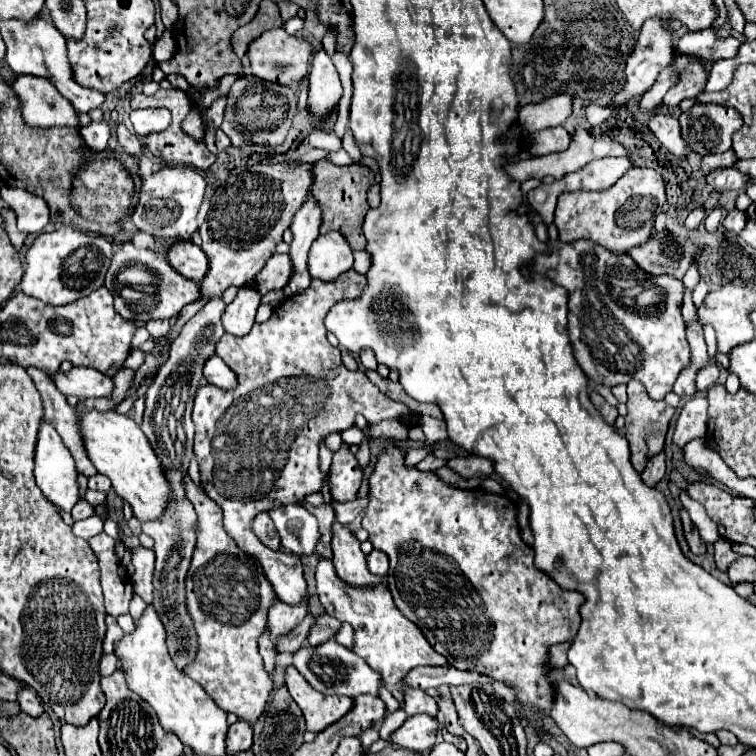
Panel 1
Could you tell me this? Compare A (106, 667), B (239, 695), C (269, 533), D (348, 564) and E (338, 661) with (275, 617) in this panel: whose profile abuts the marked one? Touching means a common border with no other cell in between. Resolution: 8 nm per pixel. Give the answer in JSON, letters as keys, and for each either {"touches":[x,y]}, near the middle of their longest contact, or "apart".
{"A":"apart","B":{"touches":[267,613]},"C":"apart","D":"apart","E":"apart"}

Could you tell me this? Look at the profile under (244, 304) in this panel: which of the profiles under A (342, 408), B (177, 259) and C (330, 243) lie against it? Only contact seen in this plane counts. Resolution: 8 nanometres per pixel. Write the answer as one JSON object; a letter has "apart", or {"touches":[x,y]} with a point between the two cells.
{"A":{"touches":[240,336]},"B":"apart","C":"apart"}

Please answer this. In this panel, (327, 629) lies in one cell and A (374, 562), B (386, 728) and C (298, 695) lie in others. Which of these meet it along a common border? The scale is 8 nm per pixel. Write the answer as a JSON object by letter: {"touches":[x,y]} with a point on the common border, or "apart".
{"A":"apart","B":"apart","C":"apart"}

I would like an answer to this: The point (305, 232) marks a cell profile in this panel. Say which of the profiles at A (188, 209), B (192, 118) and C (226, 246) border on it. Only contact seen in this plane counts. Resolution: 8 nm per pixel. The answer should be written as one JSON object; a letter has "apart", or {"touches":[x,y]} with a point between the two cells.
{"A":"apart","B":"apart","C":{"touches":[296,211]}}

